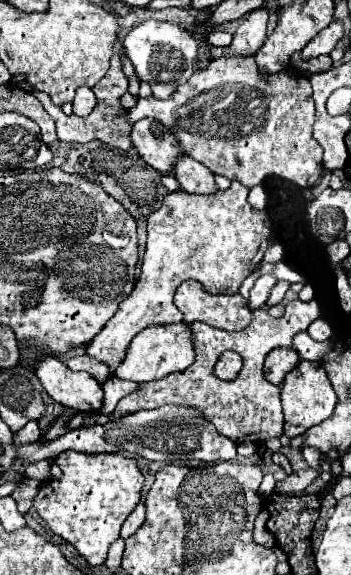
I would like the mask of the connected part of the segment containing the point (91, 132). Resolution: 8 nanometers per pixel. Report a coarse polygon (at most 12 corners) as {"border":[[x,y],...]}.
{"border":[[119,53],[95,87],[97,105],[67,117],[47,93],[31,91],[57,125],[61,141],[131,149],[131,125],[119,97],[129,81]]}

